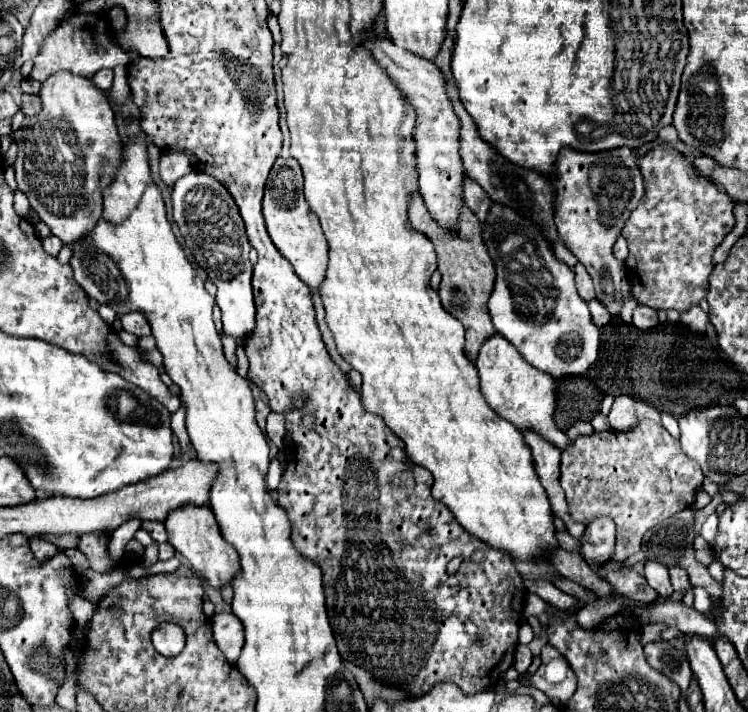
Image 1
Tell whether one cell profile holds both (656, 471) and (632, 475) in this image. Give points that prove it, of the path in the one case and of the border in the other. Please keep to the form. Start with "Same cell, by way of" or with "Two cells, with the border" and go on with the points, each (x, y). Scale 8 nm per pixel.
Same cell, by way of (649, 465)

